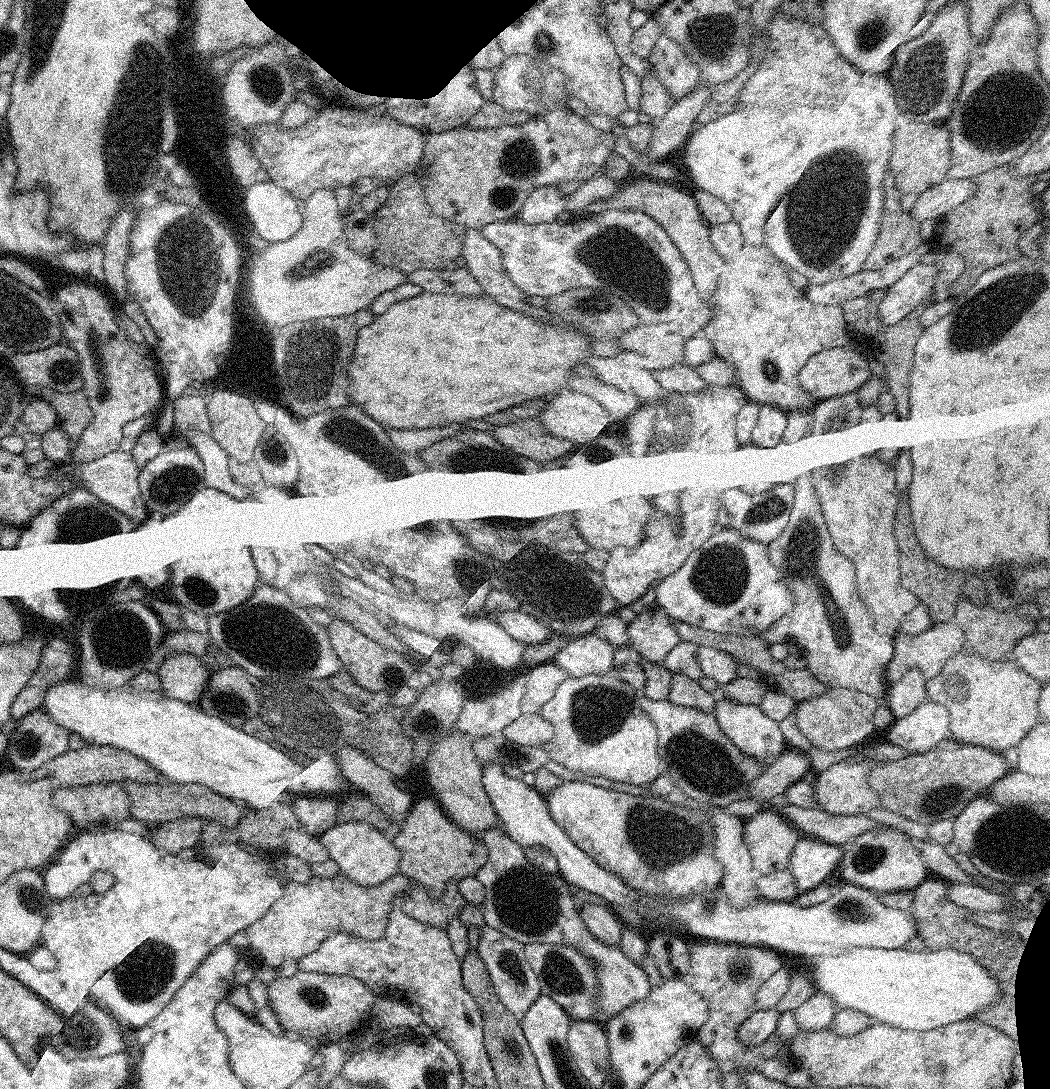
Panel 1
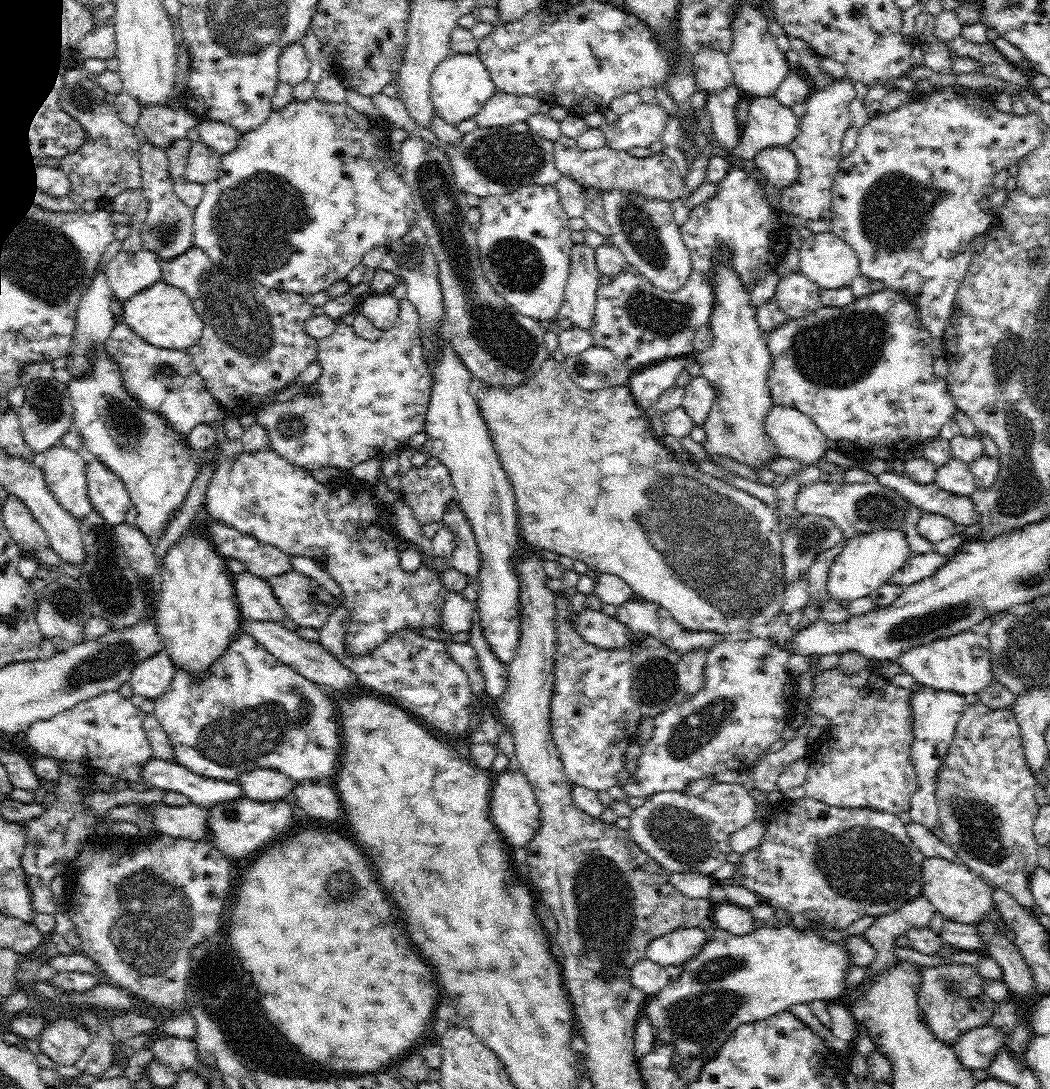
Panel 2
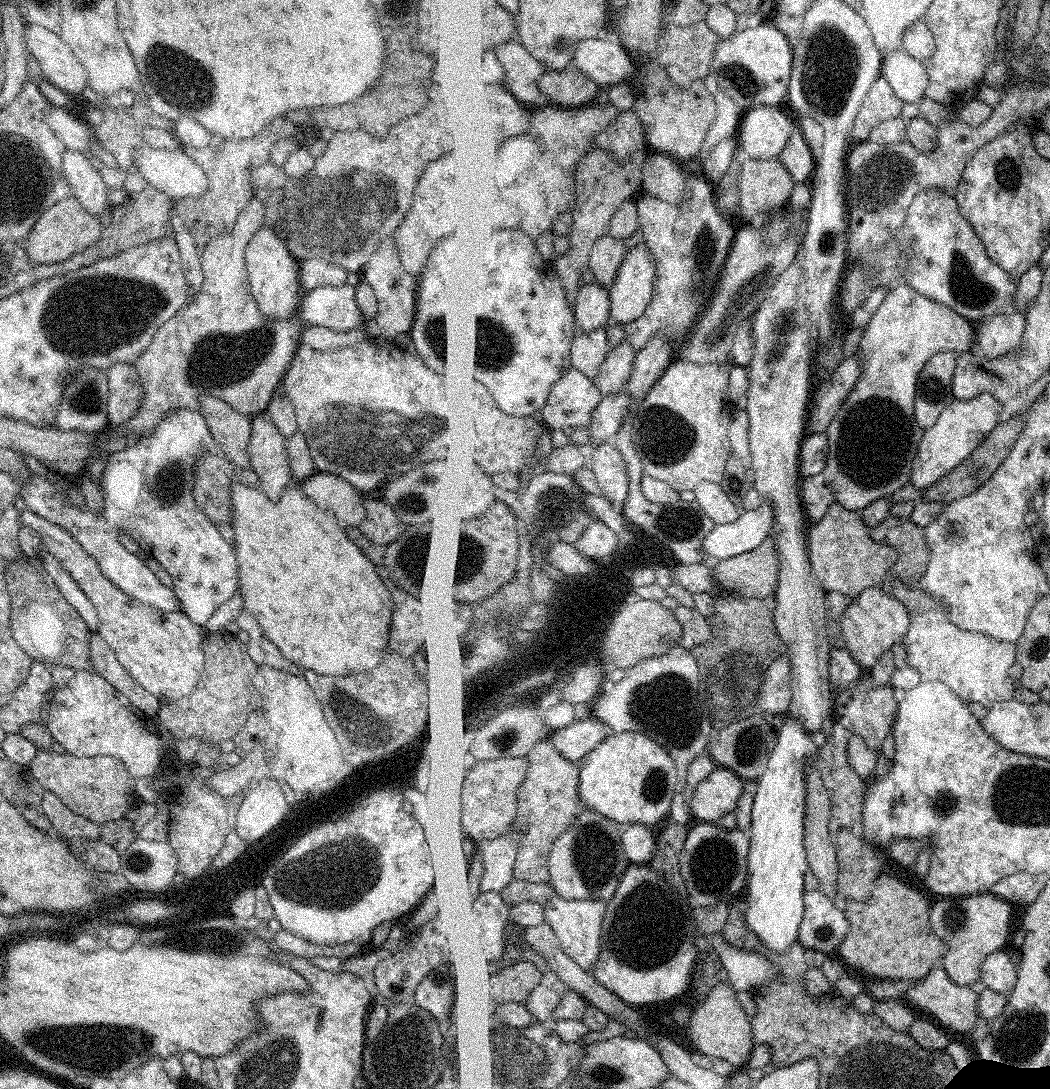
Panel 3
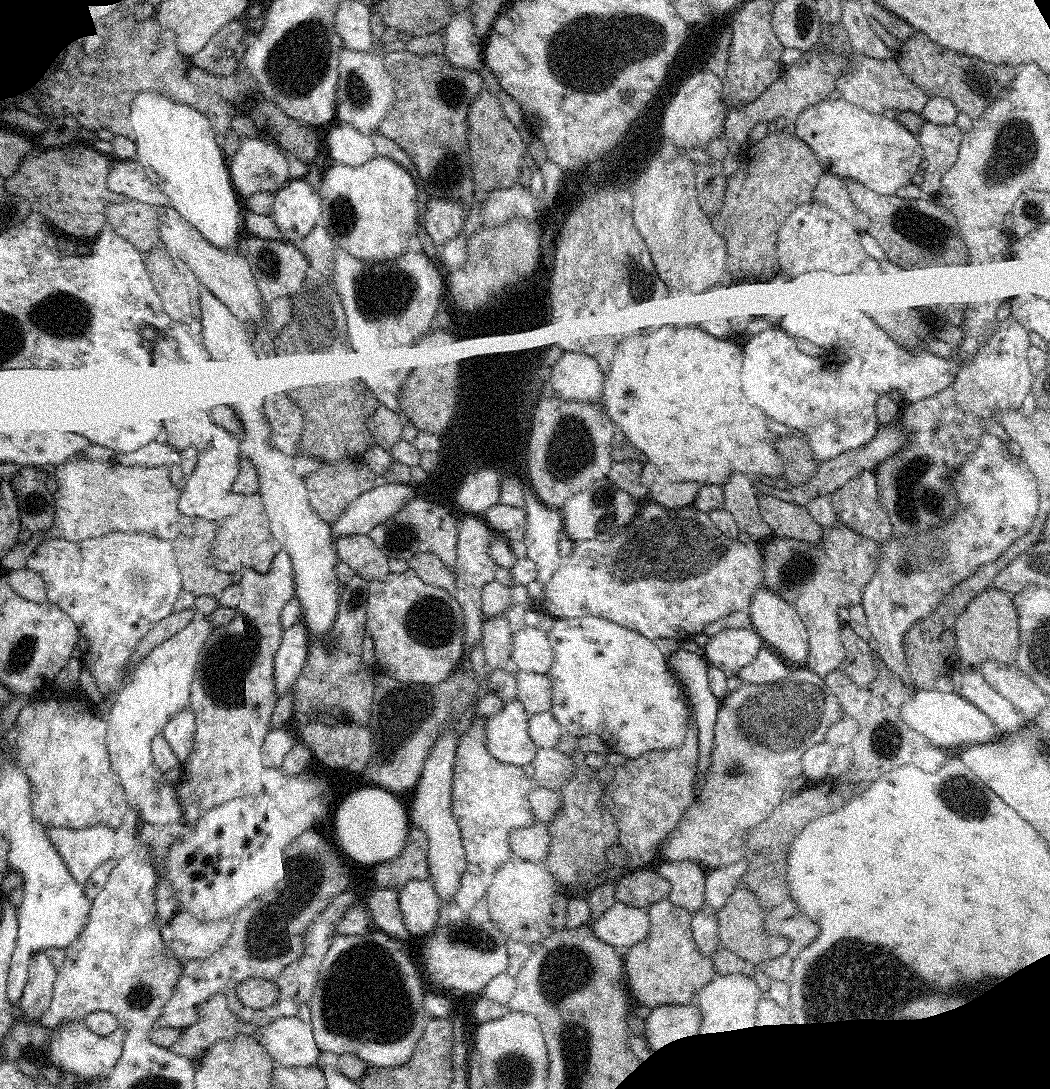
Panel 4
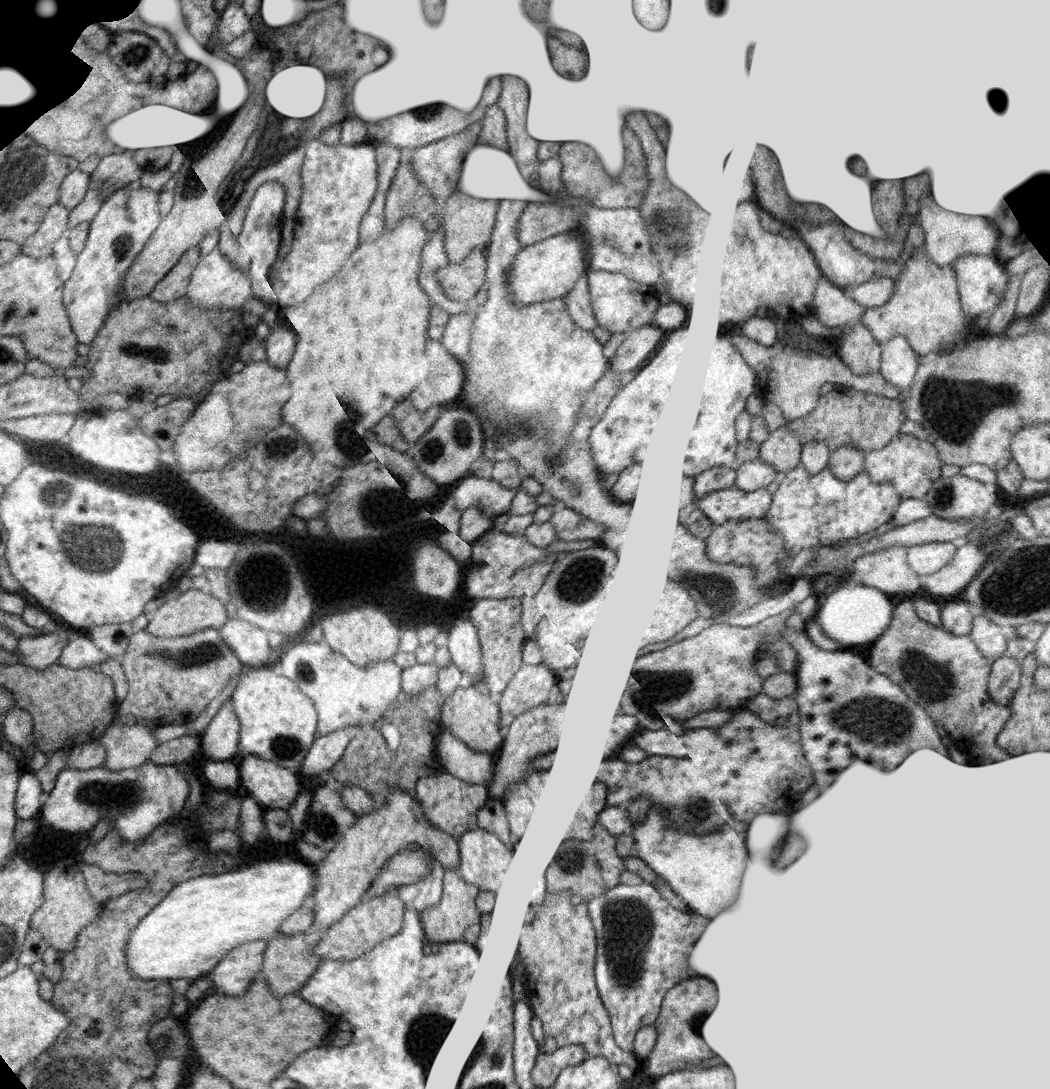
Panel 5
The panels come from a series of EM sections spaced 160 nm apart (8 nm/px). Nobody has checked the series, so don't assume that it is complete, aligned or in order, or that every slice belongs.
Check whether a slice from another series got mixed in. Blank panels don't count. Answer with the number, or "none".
2

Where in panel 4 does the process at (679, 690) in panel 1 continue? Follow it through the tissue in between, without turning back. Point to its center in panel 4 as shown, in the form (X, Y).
(496, 639)

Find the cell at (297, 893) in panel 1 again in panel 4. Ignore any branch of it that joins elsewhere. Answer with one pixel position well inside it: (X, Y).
(94, 500)

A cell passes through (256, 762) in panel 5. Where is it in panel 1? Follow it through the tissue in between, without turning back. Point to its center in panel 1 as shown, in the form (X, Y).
(184, 676)

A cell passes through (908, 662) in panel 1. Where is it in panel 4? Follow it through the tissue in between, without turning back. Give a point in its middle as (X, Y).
(687, 880)

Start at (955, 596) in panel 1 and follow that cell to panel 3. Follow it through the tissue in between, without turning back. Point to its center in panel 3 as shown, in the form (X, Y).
(401, 89)

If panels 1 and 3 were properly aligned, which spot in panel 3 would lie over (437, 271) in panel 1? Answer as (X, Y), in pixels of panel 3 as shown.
(252, 647)

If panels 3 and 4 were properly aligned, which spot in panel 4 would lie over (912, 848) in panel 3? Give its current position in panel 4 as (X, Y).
(71, 264)

